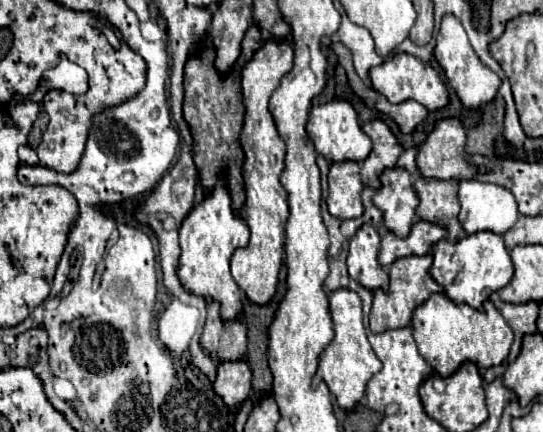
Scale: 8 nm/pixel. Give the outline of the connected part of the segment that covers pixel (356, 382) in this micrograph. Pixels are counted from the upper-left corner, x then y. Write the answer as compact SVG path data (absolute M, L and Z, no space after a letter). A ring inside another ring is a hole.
M347 288L333 290L329 294L329 304L331 304L331 316L335 322L335 338L321 354L319 376L329 386L329 390L335 394L339 406L343 410L353 410L365 396L365 386L367 386L369 378L381 370L381 362L375 356L375 352L367 340L365 326L363 326L361 298L357 296L357 292L347 290Z

